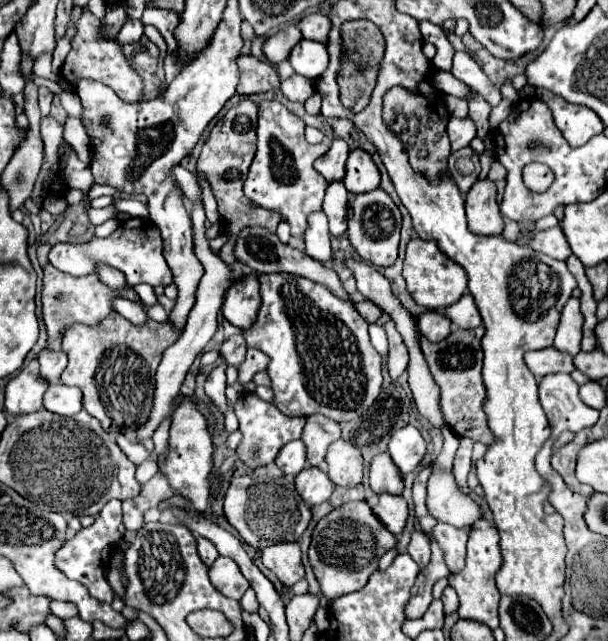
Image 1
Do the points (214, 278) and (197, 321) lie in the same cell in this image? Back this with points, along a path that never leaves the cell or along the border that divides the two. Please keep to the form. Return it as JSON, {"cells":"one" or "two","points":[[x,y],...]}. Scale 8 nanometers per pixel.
{"cells":"one","points":[[204,300]]}

